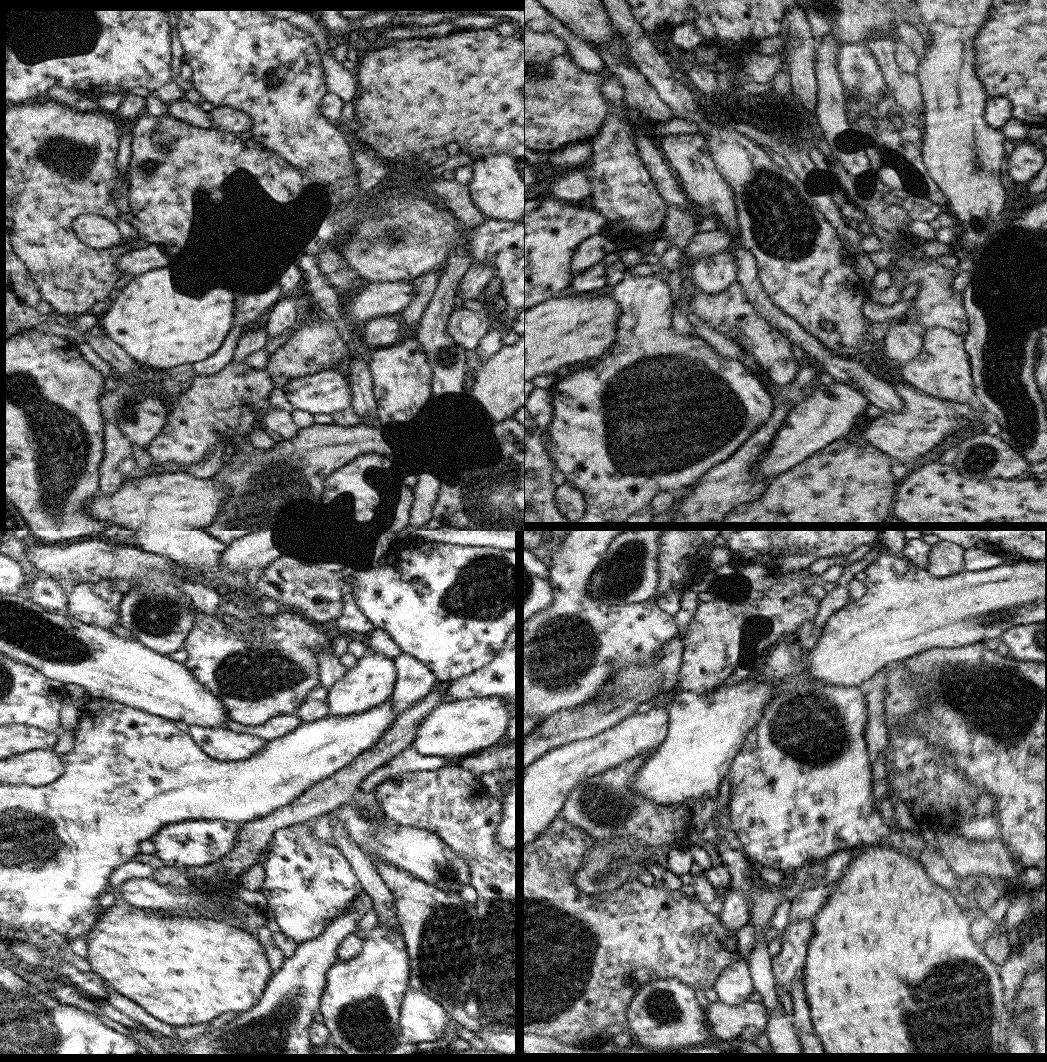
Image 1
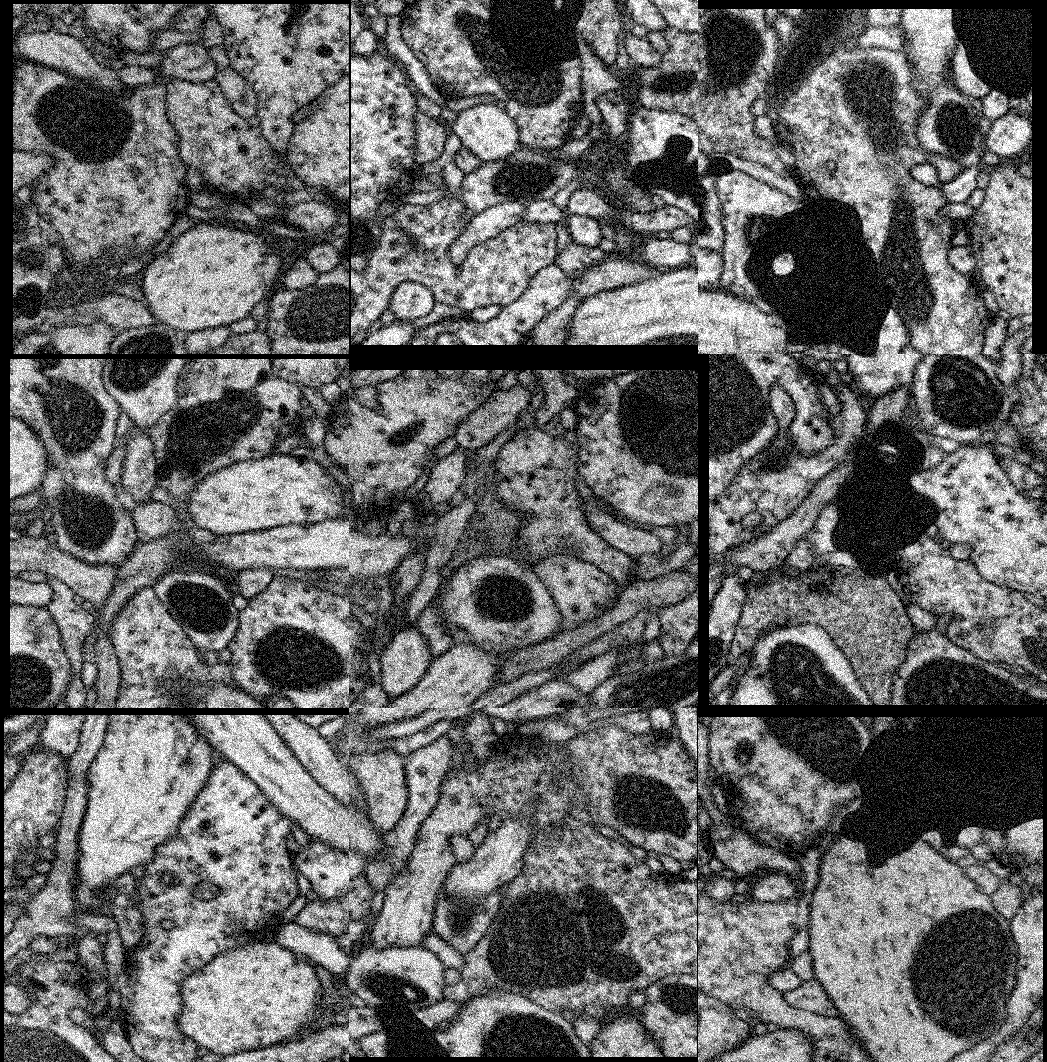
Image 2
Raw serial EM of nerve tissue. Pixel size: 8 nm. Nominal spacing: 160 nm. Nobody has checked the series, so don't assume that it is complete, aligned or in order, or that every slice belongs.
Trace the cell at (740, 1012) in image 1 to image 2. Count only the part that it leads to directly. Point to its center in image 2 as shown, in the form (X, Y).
(811, 996)

